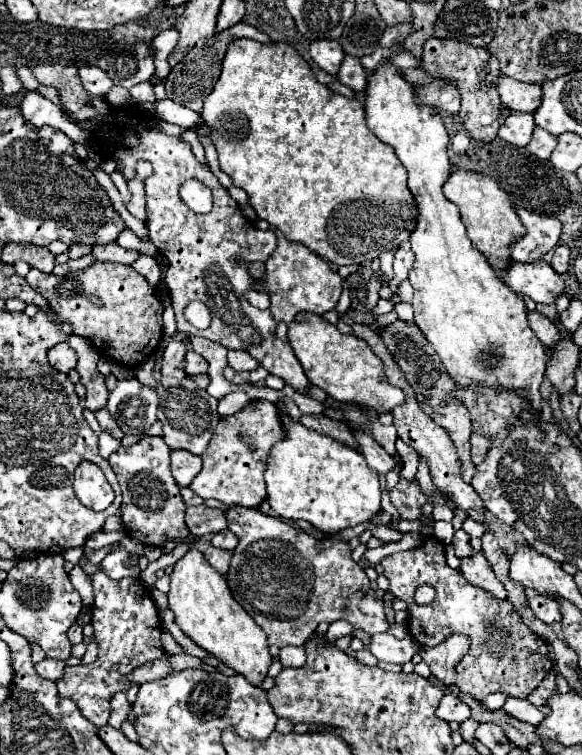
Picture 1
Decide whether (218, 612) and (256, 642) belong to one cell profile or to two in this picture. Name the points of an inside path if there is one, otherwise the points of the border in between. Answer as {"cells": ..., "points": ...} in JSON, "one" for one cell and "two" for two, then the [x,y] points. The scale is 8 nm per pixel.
{"cells":"one","points":[[220,611]]}

